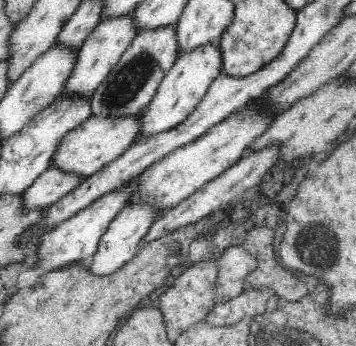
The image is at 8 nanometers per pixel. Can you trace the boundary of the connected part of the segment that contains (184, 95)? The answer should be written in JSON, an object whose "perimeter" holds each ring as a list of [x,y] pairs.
{"perimeter":[[[217,43],[198,47],[196,50],[188,51],[188,54],[180,54],[168,73],[161,79],[152,101],[140,113],[140,127],[139,134],[135,137],[136,142],[152,138],[152,135],[160,134],[162,131],[170,131],[186,121],[206,95],[212,80],[221,73],[221,58]]]}

